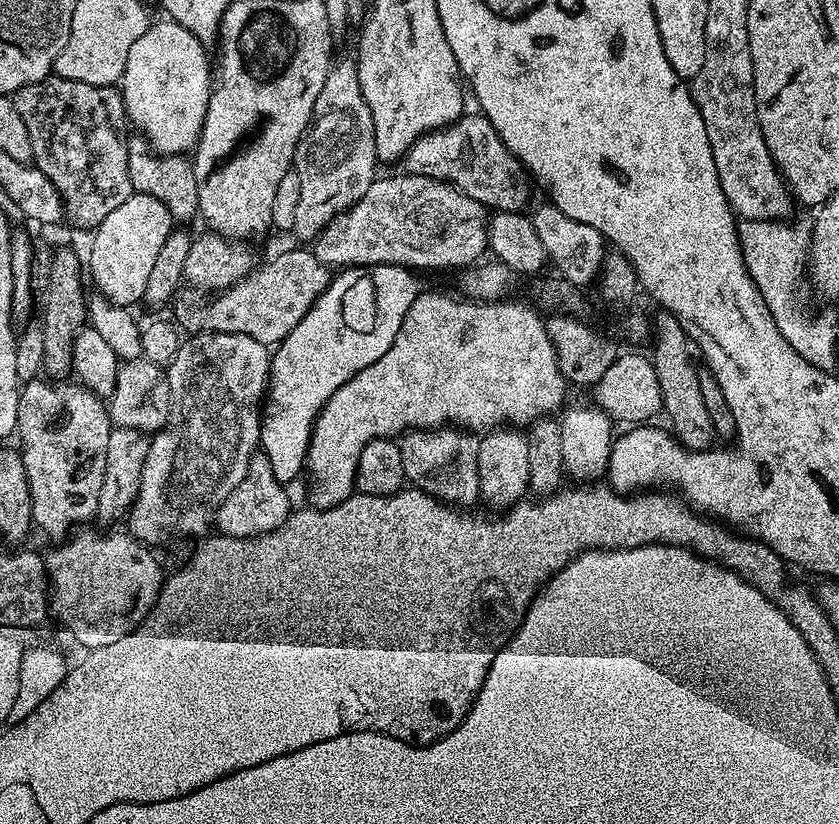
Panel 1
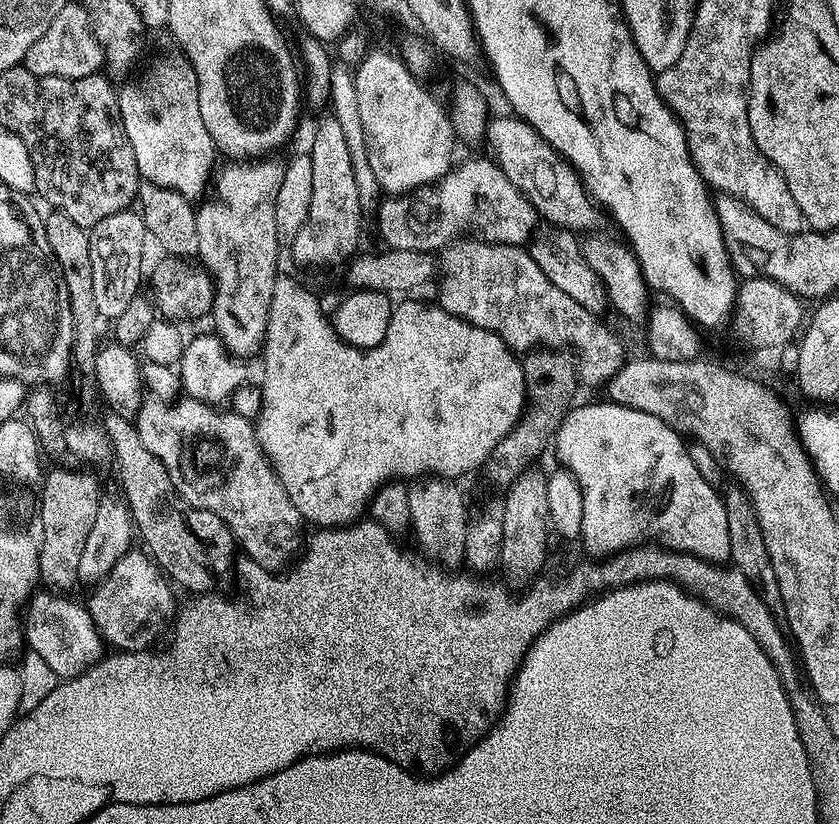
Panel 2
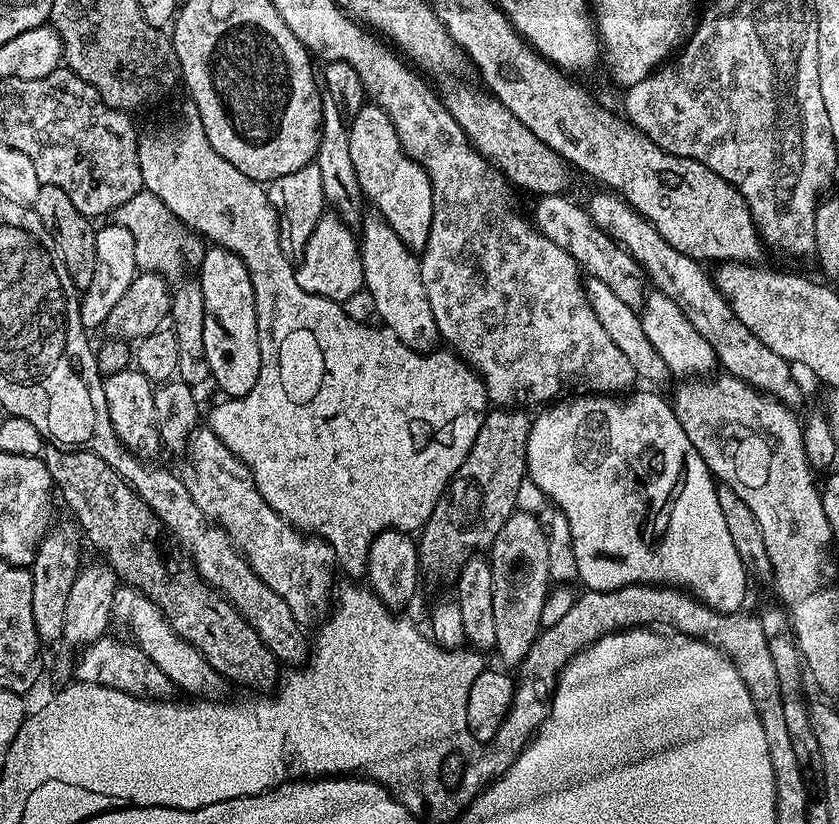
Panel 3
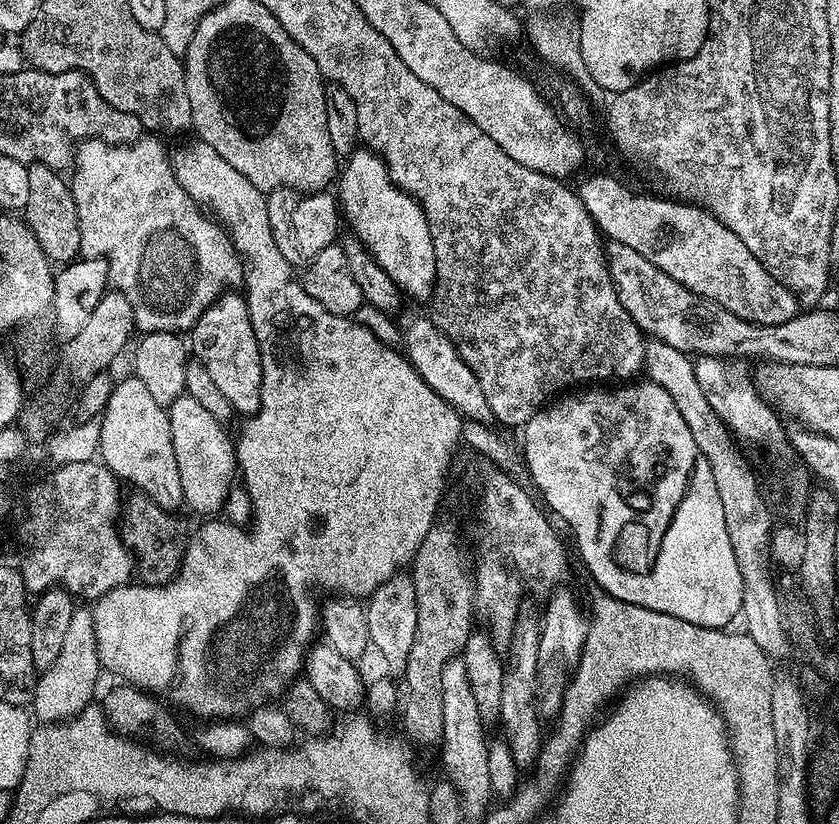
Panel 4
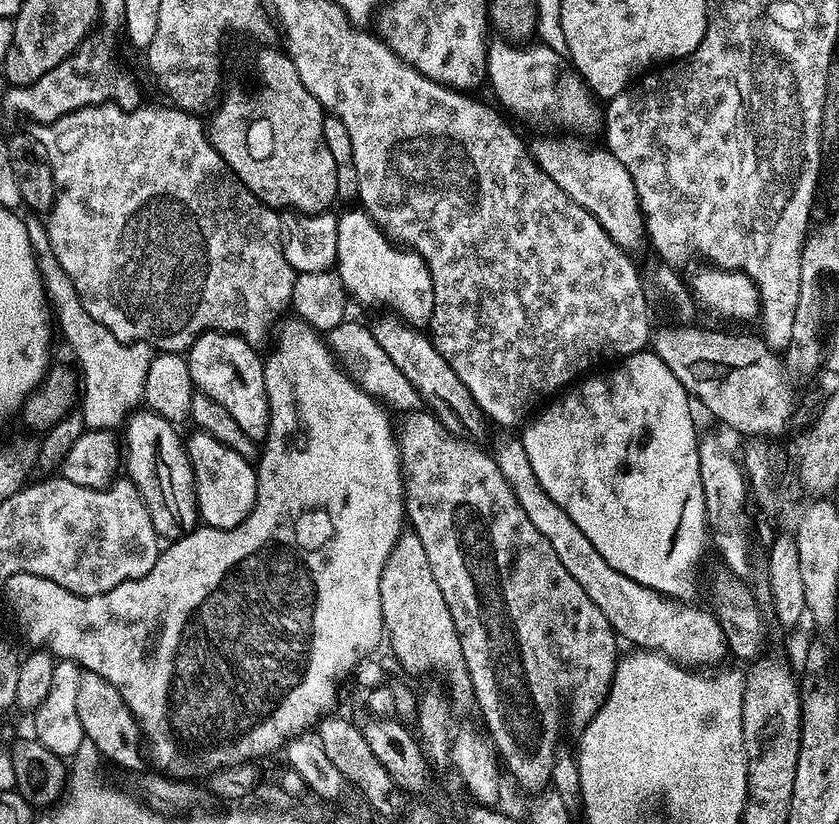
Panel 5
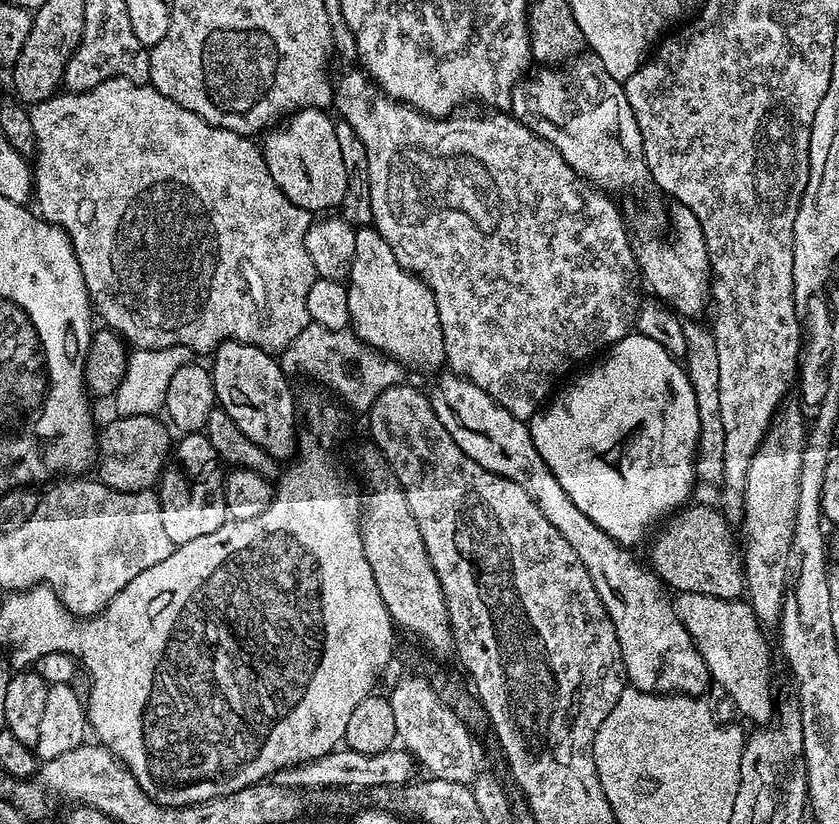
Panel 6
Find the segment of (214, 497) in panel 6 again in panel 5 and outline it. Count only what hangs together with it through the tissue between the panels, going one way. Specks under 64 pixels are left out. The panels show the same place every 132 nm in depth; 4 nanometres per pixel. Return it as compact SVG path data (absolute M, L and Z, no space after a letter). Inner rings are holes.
M149 408L130 412L122 426L122 456L125 461L128 459L127 475L134 478L136 487L140 489L156 535L168 542L193 532L200 520L194 470L185 443L175 430L162 415Z

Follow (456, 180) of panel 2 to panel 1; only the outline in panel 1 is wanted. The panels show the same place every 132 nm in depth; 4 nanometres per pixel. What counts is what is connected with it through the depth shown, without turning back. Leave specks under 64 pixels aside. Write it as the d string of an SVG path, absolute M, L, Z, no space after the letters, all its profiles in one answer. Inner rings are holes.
M401 174L402 176L384 176L376 178L370 188L366 190L360 201L353 204L347 212L336 217L331 224L328 225L326 231L317 236L314 241L314 251L316 256L322 263L335 266L355 266L355 265L374 265L374 264L391 264L399 266L399 264L417 264L420 268L456 268L459 264L472 264L479 258L483 252L489 247L488 241L488 221L489 213L483 204L470 198L458 189L454 184L438 181L430 177L414 176L409 174Z

